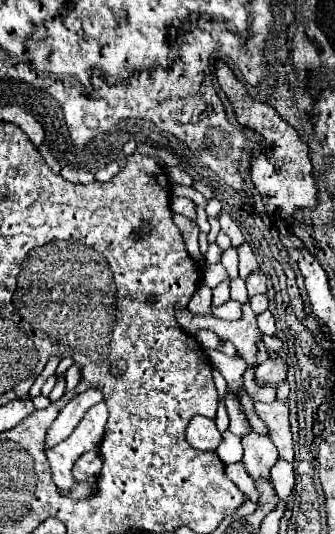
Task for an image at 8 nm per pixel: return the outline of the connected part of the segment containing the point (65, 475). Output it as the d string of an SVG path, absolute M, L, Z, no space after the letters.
M101 402L89 408L89 412L85 412L85 416L81 418L81 422L67 440L47 450L51 476L59 490L71 490L71 486L75 484L75 478L71 476L75 460L81 454L99 448L105 424L107 424L107 406Z

